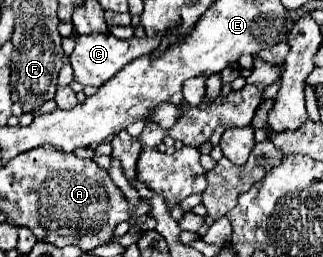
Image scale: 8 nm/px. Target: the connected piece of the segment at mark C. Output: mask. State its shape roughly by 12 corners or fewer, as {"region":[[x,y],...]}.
{"region":[[77,36],[73,78],[101,86],[159,38]]}

